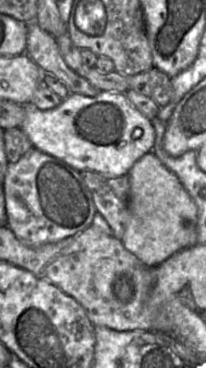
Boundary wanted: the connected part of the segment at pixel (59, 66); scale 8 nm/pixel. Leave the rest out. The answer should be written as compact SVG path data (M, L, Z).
M36 22L28 23L27 29L25 52L44 74L56 76L70 94L94 97L101 92L66 65L52 35L42 30Z

